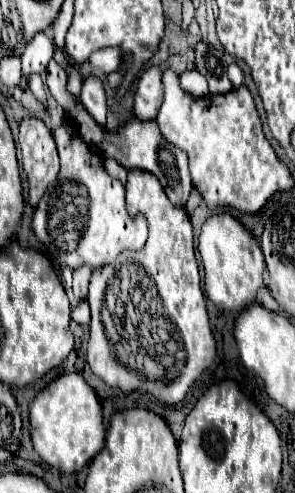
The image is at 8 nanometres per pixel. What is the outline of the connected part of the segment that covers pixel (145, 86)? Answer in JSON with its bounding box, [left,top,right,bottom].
[134,67,162,119]

